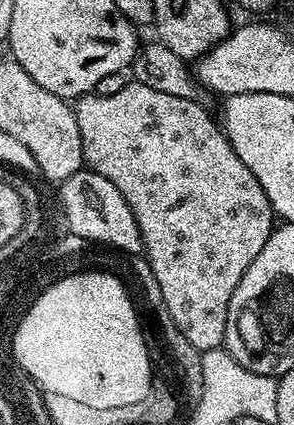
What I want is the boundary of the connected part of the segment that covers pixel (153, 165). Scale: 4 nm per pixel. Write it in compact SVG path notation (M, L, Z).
M128 81L125 89L120 89L113 93L113 97L101 97L94 93L88 93L79 96L74 100L73 108L77 121L77 127L80 129L80 145L83 149L83 162L92 171L96 171L101 177L113 181L117 189L121 189L121 197L129 201L129 209L133 209L133 217L137 217L137 225L141 229L143 238L143 251L147 255L149 272L157 279L157 285L161 289L161 297L167 309L169 316L173 319L173 324L185 335L186 340L194 345L199 352L212 351L215 347L223 347L223 338L225 337L226 325L232 318L233 312L230 309L230 298L233 297L233 291L237 288L237 283L241 277L245 277L245 269L253 265L253 257L265 249L265 241L269 241L273 230L273 212L269 197L265 197L265 189L253 177L249 169L245 169L245 161L237 157L233 145L228 141L227 134L222 126L200 104L201 102L185 97L173 97L172 94L161 93L160 90L151 89L145 84Z

